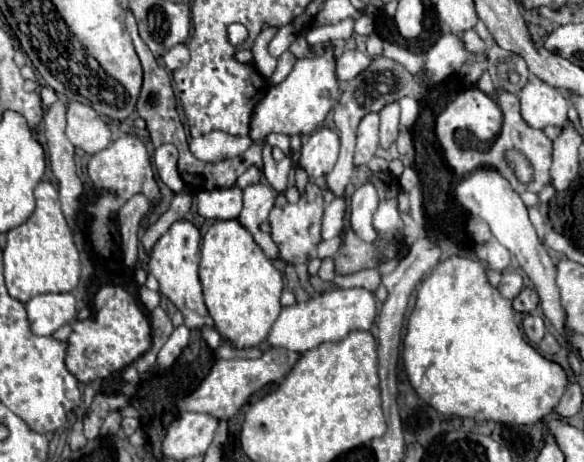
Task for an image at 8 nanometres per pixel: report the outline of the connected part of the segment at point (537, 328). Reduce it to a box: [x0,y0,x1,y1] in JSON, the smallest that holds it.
[522,315,546,343]

